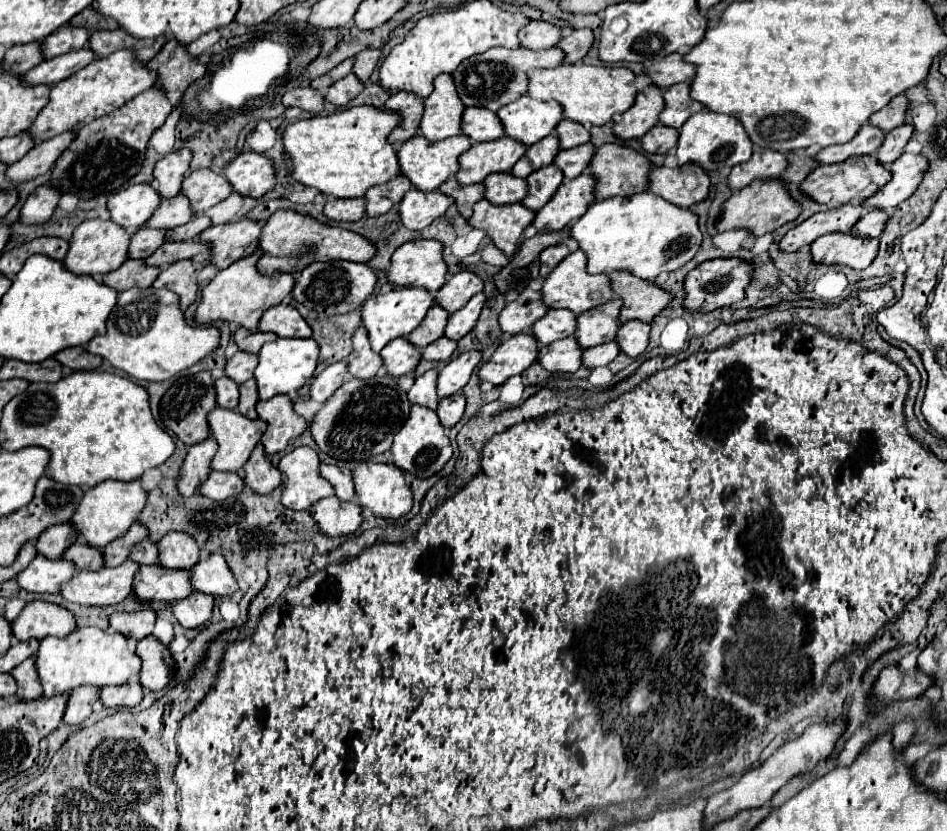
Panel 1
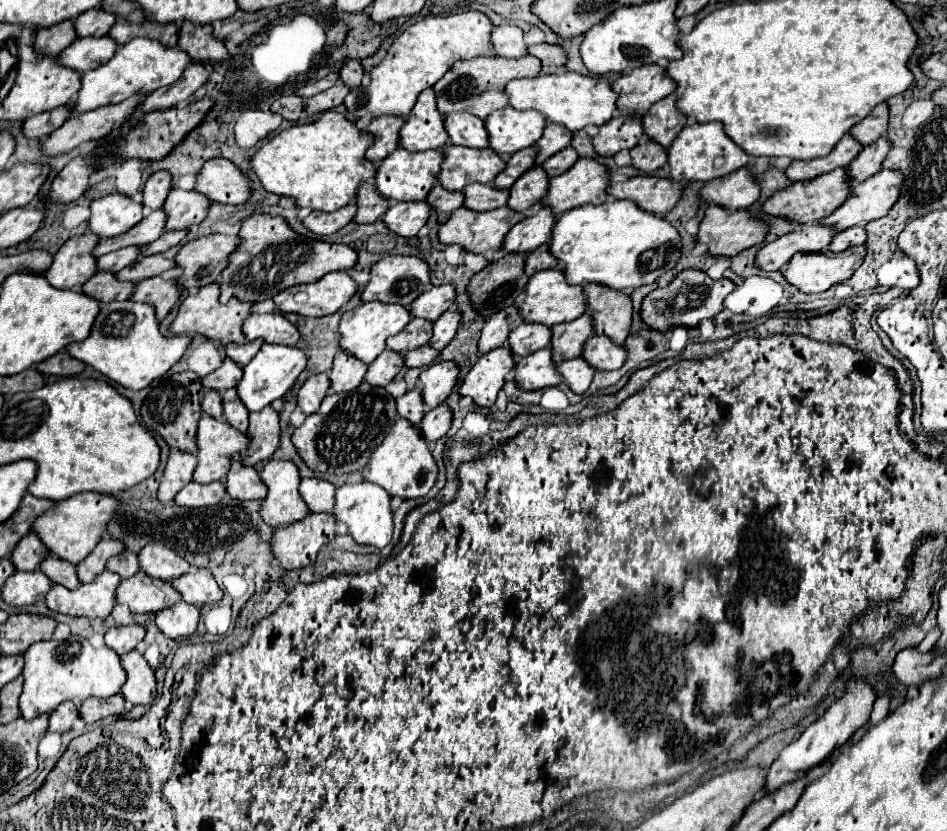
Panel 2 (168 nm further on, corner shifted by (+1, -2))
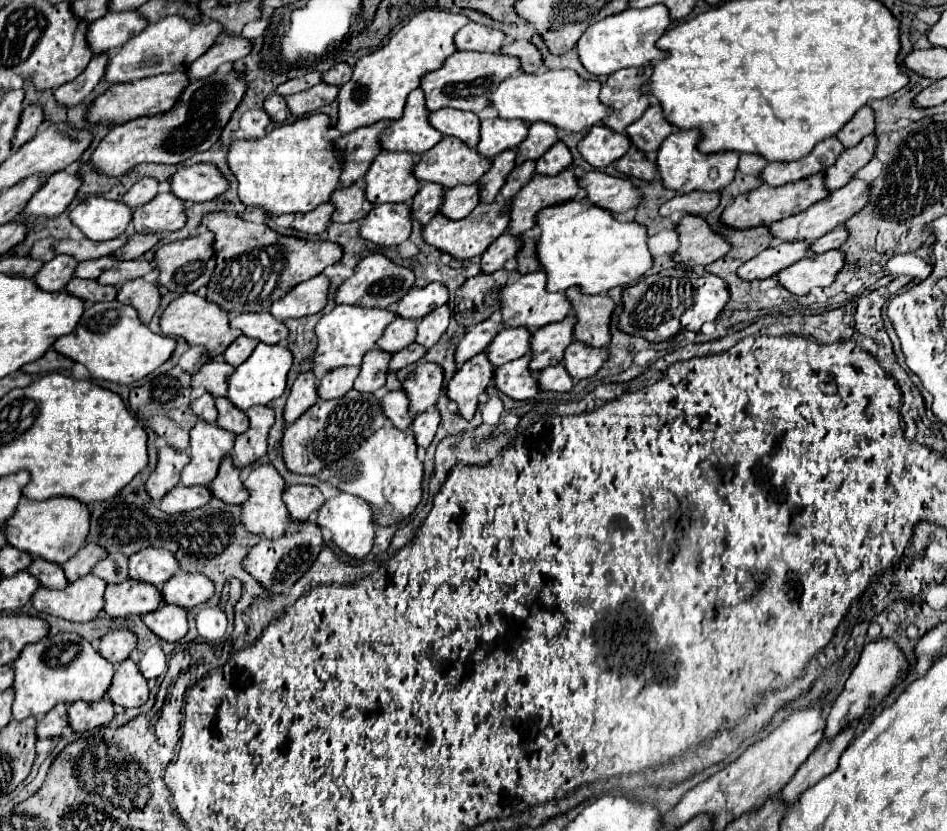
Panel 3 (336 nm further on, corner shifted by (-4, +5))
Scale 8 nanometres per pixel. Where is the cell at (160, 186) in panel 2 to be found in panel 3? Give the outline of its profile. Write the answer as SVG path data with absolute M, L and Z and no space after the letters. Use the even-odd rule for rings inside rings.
M141 178L123 198L121 202L125 202L129 208L139 208L143 204L147 204L149 200L153 200L157 196L157 188L159 182L153 178Z

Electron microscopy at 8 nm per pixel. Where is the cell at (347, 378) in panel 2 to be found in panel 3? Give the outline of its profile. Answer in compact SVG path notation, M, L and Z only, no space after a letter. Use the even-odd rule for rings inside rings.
M349 366L349 368L337 368L333 372L327 372L319 386L317 386L317 396L321 400L335 400L337 396L345 396L351 388L353 382L357 378L359 368L357 366Z

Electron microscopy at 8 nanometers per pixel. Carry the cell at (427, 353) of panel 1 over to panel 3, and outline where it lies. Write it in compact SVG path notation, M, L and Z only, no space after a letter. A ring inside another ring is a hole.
M411 344L411 346L399 350L399 352L395 352L395 354L391 356L389 370L391 370L391 372L397 372L397 370L409 366L409 364L419 362L423 356L425 356L425 348L419 346L419 344Z

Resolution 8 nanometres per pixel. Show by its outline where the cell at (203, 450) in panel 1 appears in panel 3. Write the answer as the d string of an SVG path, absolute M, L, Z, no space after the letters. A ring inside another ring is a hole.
M167 444L159 446L157 466L145 482L145 492L153 498L153 502L159 502L173 486L179 484L179 474L187 462L189 456L185 452L173 450Z

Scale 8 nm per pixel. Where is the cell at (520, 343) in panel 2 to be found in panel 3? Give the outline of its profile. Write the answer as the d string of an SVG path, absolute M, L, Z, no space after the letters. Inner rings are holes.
M505 328L501 330L491 344L485 348L485 354L493 366L517 360L529 352L529 332L525 328Z

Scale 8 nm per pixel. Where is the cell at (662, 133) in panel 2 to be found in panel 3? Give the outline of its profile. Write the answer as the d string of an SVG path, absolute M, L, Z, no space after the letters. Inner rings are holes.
M649 106L645 110L645 114L635 120L635 124L629 124L625 134L629 136L631 144L641 150L645 156L653 156L661 142L673 132L673 126L663 118L661 114L661 106Z

